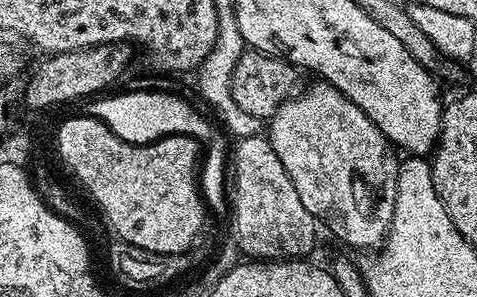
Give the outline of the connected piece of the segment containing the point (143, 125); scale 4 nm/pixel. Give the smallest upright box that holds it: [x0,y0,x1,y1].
[83,90,229,217]

